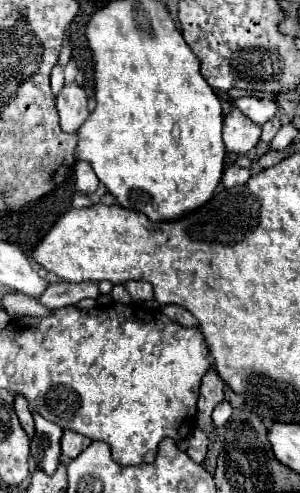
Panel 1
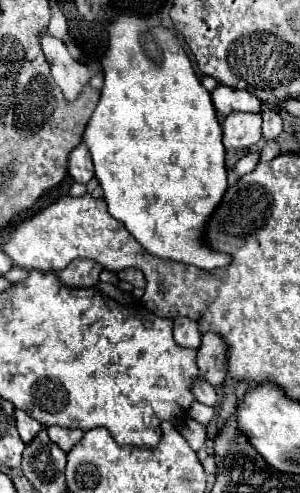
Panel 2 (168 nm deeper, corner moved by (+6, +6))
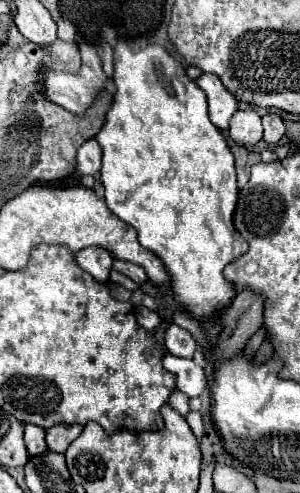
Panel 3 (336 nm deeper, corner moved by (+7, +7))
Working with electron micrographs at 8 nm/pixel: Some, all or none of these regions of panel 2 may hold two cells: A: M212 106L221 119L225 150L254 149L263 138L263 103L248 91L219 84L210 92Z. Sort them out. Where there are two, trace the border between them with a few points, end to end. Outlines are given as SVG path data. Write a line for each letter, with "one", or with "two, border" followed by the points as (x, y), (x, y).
A: two, border (260, 113), (234, 111), (222, 118)

